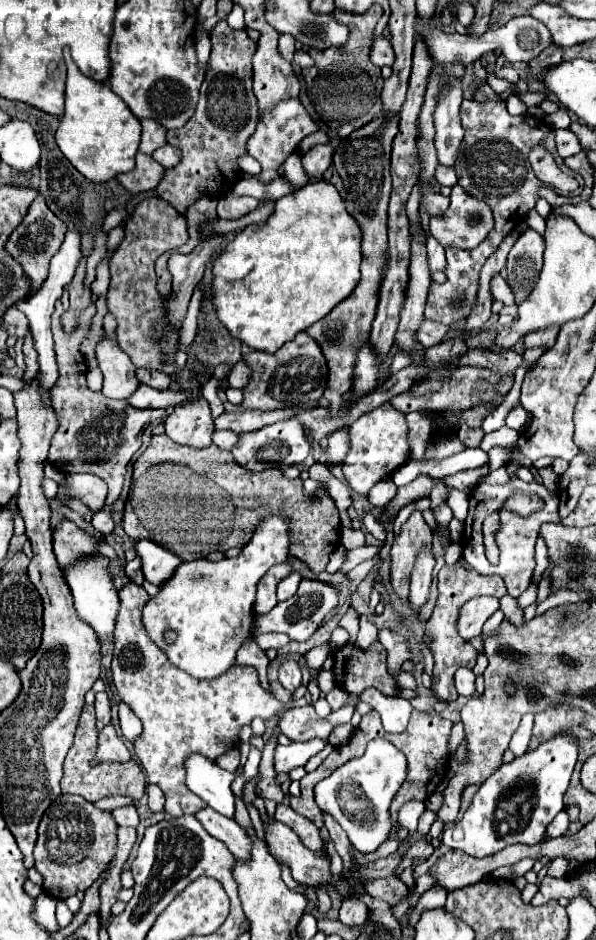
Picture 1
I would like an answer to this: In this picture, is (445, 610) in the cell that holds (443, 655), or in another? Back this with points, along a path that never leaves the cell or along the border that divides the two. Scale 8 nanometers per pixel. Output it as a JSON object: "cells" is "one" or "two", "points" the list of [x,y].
{"cells":"one","points":[[441,633]]}

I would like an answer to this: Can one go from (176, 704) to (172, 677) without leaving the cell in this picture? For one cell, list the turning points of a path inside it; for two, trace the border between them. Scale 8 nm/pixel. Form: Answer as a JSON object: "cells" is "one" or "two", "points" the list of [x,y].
{"cells":"one","points":[[169,691]]}

